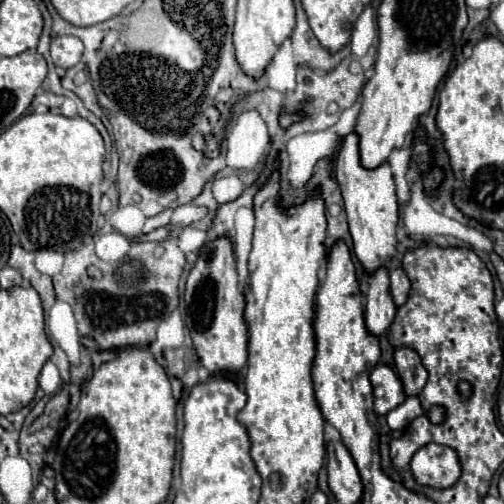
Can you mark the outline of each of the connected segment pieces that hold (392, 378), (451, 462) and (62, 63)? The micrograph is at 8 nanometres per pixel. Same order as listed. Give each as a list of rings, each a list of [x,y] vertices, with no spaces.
[[[379,365],[371,373],[371,383],[373,383],[373,395],[375,395],[375,413],[383,415],[395,409],[405,401],[403,385],[399,377],[391,371],[387,365]]]
[[[425,445],[425,449],[419,449],[411,461],[411,469],[421,485],[433,485],[437,489],[453,485],[461,475],[457,453],[443,445]]]
[[[53,37],[51,39],[51,59],[57,67],[69,69],[81,61],[83,43],[77,37]]]

